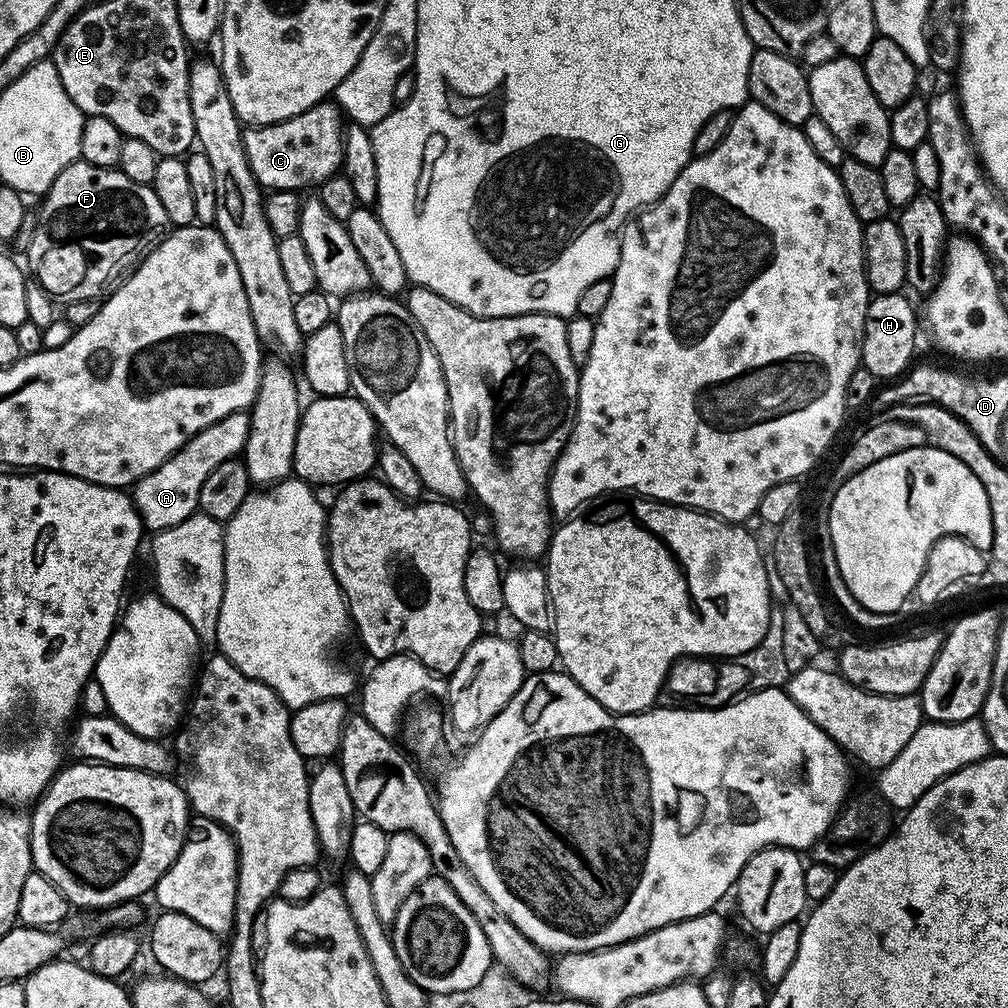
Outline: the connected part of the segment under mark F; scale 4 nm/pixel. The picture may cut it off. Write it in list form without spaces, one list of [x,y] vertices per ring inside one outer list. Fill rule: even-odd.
[[[83,158],[75,160],[70,166],[66,166],[66,170],[62,170],[62,174],[58,174],[58,178],[54,178],[50,190],[44,193],[39,204],[37,230],[34,232],[34,240],[30,243],[29,250],[26,253],[26,259],[28,259],[29,264],[27,264],[27,267],[30,269],[30,272],[30,267],[32,267],[33,274],[31,272],[31,275],[34,277],[34,280],[44,288],[48,296],[60,302],[97,299],[97,297],[101,295],[99,292],[102,291],[111,280],[117,279],[116,281],[119,281],[125,274],[131,273],[136,265],[164,239],[170,228],[168,219],[166,218],[166,210],[162,210],[162,202],[158,202],[158,194],[154,194],[152,187],[147,184],[139,184],[130,178],[126,178],[126,174],[116,168],[99,168],[93,164],[87,164]]]

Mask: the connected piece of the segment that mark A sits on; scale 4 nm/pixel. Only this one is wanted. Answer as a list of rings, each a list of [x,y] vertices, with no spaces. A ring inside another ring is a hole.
[[[247,411],[226,414],[226,418],[214,422],[214,426],[206,426],[206,430],[194,434],[194,438],[185,442],[173,456],[166,458],[166,462],[162,462],[158,470],[137,480],[130,495],[141,525],[147,531],[149,528],[149,533],[155,534],[197,515],[202,482],[206,482],[207,476],[218,466],[222,466],[222,462],[235,460],[243,453],[249,434],[250,418]]]

